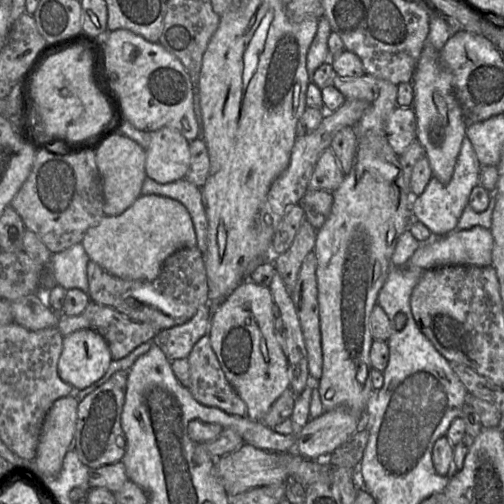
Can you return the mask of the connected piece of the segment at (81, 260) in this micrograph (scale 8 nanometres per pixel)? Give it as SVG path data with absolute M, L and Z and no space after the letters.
M81 243L62 252L53 253L50 264L56 285L66 290L77 288L88 294L87 264L89 261L89 256Z

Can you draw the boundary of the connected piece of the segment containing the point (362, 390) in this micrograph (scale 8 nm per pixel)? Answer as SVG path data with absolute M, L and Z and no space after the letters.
M369 74L360 77L334 75L331 85L346 99L364 99L368 108L354 126L357 135L357 153L351 171L344 176L341 185L332 192L333 205L330 215L316 232L314 254L317 259L316 280L318 289L321 347L323 355L322 375L318 391L324 411L345 407L359 415L366 414L368 401L376 391L372 387L370 349L373 343L370 316L377 303L378 294L392 267L392 256L399 237L408 230L414 220L411 190L405 187L403 172L397 156L386 135L388 117L397 105L398 86Z

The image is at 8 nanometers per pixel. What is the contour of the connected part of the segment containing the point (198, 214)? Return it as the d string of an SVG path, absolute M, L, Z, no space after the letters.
M146 176L141 195L160 195L182 203L190 214L195 230L196 247L202 255L207 252L207 217L202 203L201 189L186 179L159 184Z

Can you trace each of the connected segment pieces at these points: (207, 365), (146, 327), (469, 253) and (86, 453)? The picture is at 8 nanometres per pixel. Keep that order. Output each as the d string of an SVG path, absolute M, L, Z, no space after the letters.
M208 334L194 345L187 359L190 368L187 389L197 402L230 415L247 415L247 406L227 380Z
M90 301L85 310L75 316L58 314L57 329L65 337L78 330L93 330L99 333L107 342L112 360L126 357L139 345L151 341L159 332L148 323L133 321L114 308Z
M475 226L466 230L455 229L445 235L433 235L412 255L407 264L412 264L423 270L449 265L492 266L492 250L494 240L490 229Z
M129 370L116 372L109 381L79 402L74 443L81 462L90 469L122 461L126 438L121 426Z

